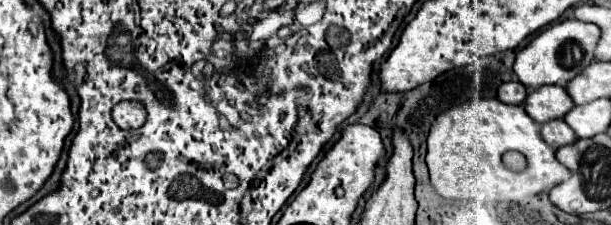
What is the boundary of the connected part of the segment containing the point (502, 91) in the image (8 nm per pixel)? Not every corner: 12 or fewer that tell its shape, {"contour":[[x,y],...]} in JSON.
{"contour":[[519,81],[499,87],[499,101],[523,105],[527,89]]}

